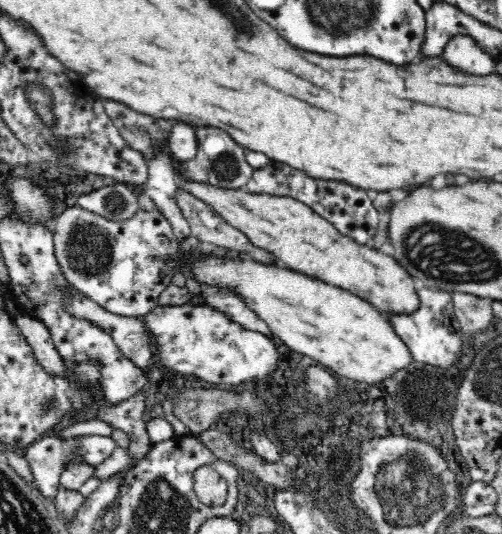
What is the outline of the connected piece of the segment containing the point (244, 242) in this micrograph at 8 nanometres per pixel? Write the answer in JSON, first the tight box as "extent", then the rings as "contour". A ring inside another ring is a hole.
{"extent":[174,188,293,271],"contour":[[[182,188],[176,190],[174,199],[176,199],[178,209],[182,211],[182,215],[184,215],[184,218],[189,222],[191,233],[194,234],[205,247],[216,246],[230,250],[241,250],[242,252],[251,254],[251,258],[256,262],[262,263],[262,265],[280,267],[282,269],[288,269],[288,271],[293,270],[290,266],[286,266],[285,262],[278,260],[271,252],[254,246],[241,230],[234,228],[229,222],[226,222],[224,217],[217,210],[214,210],[214,207],[210,206],[207,202],[196,198],[196,196]]]}

